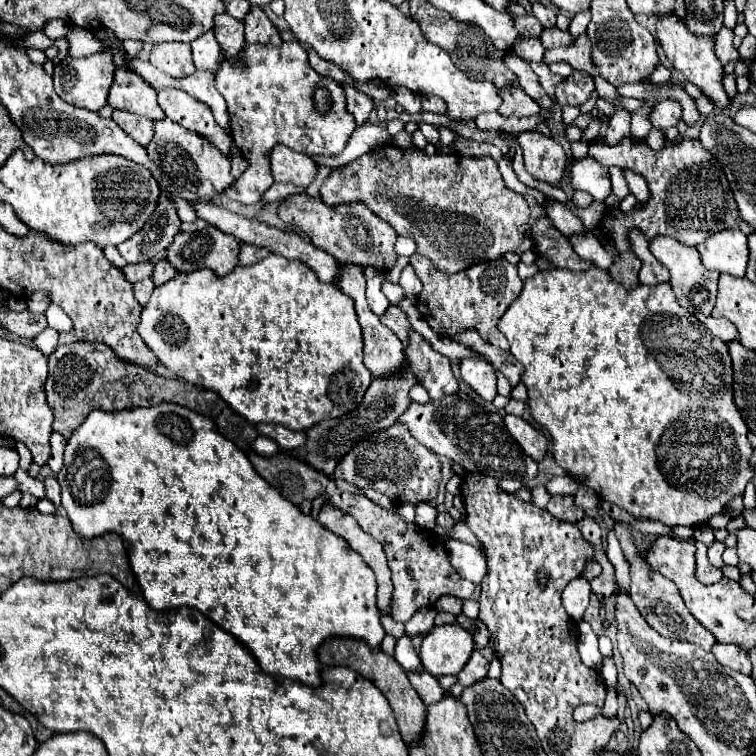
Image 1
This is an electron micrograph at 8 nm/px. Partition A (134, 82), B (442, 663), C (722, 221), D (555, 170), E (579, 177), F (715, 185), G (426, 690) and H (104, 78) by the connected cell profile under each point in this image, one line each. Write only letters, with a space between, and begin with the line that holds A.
A
B
C F
D
E
G
H

